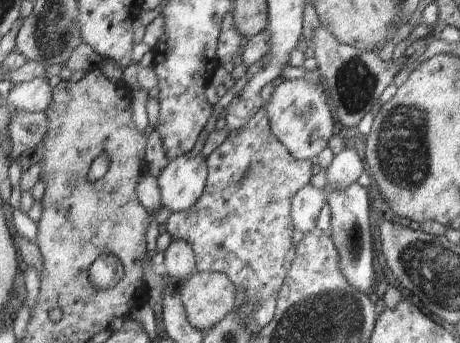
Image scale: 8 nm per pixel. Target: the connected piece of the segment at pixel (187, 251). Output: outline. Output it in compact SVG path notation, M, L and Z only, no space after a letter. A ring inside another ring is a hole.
M184 239L172 241L162 256L164 260L163 271L178 286L195 271L194 250L190 247L190 243L186 243Z

